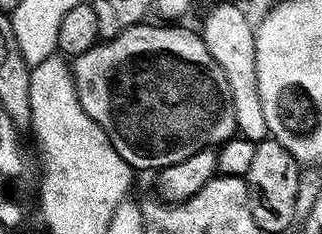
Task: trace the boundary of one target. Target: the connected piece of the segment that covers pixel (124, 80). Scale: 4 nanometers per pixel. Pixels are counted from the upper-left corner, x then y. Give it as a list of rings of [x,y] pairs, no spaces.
[[[163,22],[151,23],[134,24],[117,34],[117,38],[94,44],[85,54],[74,57],[70,65],[77,98],[85,114],[108,135],[113,149],[134,170],[168,168],[194,152],[222,146],[237,132],[229,82],[225,82],[225,74],[221,66],[217,66],[213,54],[209,54],[209,46],[205,46],[202,35]]]

